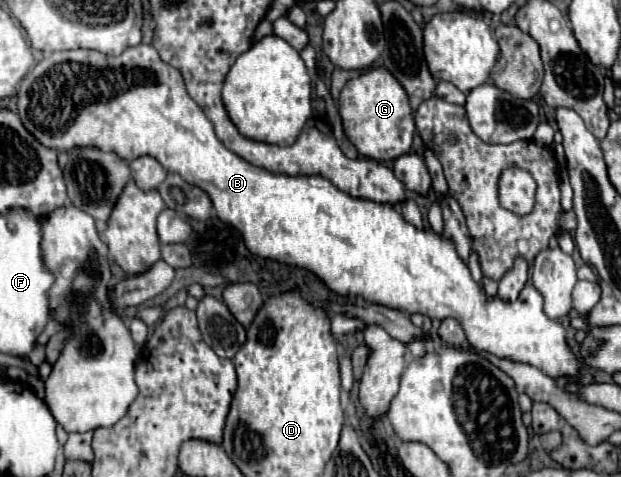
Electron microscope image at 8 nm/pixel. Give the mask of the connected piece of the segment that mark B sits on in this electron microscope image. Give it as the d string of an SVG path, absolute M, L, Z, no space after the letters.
M141 43L125 49L117 57L91 49L57 51L45 55L19 85L17 113L25 129L41 145L55 151L69 153L73 149L95 147L107 153L115 153L123 161L131 161L143 155L155 157L165 171L179 173L189 185L203 189L209 195L217 217L223 223L235 227L243 235L247 249L257 257L305 267L321 277L327 287L339 295L359 297L367 303L399 307L409 313L427 315L431 319L455 317L463 323L467 341L479 351L529 363L551 377L577 375L577 359L567 347L565 329L543 313L543 297L535 289L535 285L527 283L519 293L519 299L513 303L505 303L499 297L495 301L487 301L485 293L481 293L479 285L471 279L469 267L459 259L453 243L447 237L433 233L431 229L415 229L395 207L349 197L331 181L319 175L275 175L247 163L243 157L235 155L219 141L213 123L189 97L181 73L161 61L153 45Z

